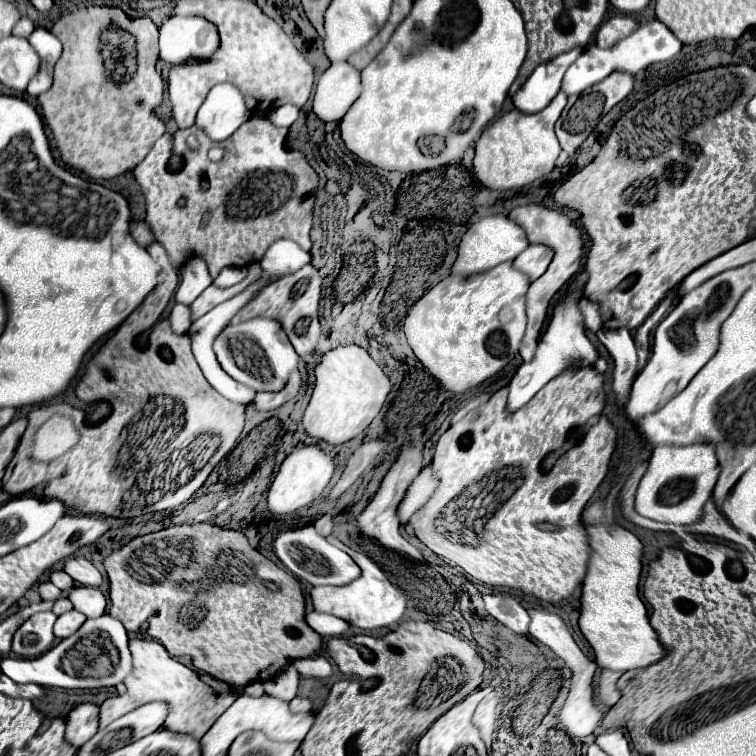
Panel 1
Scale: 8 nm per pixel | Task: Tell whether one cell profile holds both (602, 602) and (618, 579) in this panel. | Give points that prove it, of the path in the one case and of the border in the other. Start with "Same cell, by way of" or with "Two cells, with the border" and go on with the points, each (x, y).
Same cell, by way of (611, 592)

